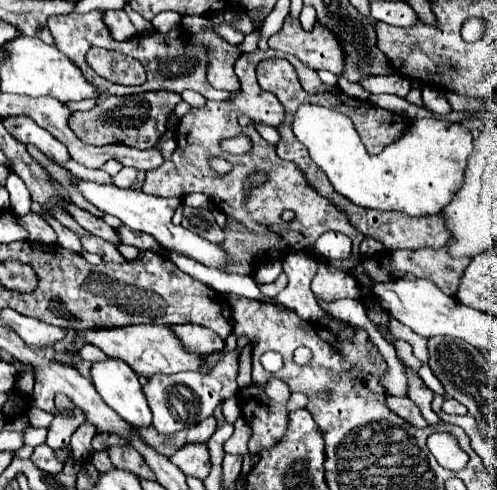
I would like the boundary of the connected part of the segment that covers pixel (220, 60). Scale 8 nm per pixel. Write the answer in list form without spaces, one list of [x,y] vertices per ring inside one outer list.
[[[203,30],[194,34],[189,41],[213,47],[213,53],[209,55],[209,69],[207,69],[209,83],[215,89],[225,89],[229,93],[237,93],[239,79],[233,71],[233,65],[237,61],[237,47],[231,47],[225,39],[211,30]]]

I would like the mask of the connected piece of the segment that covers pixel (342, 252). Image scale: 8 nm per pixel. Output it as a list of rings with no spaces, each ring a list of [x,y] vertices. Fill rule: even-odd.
[[[323,233],[319,239],[319,255],[335,257],[335,259],[345,259],[351,253],[351,239],[343,233]]]

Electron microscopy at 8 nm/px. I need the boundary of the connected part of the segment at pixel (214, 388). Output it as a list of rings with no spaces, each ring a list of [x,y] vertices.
[[[235,347],[233,351],[225,353],[223,359],[219,359],[219,363],[211,369],[211,373],[175,373],[175,375],[153,375],[147,385],[143,385],[143,395],[147,397],[147,403],[149,403],[149,409],[153,413],[153,427],[163,433],[163,435],[169,435],[169,433],[175,433],[179,429],[185,429],[185,427],[191,427],[191,423],[199,423],[203,419],[207,419],[209,415],[213,415],[213,409],[223,401],[223,399],[229,399],[235,395],[237,391],[237,371],[239,371],[239,349]]]

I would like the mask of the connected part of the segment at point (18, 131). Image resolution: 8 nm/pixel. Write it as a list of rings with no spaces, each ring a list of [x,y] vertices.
[[[17,115],[17,117],[5,117],[3,119],[3,127],[9,131],[9,135],[13,135],[19,143],[23,145],[35,145],[37,149],[41,149],[41,153],[49,155],[51,159],[57,159],[61,163],[65,163],[69,157],[67,147],[63,143],[59,143],[57,139],[53,139],[49,135],[49,131],[45,131],[43,127],[39,127],[37,123],[33,123],[33,119],[25,117],[25,115]]]

